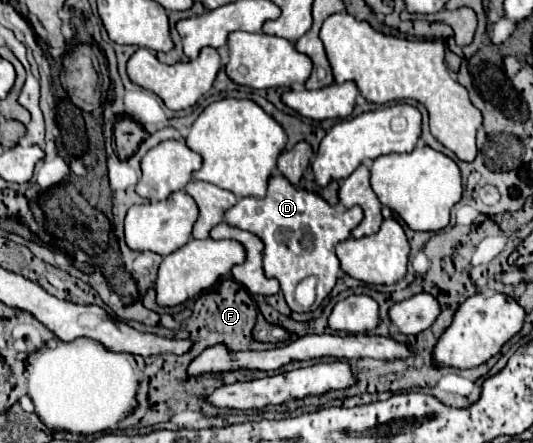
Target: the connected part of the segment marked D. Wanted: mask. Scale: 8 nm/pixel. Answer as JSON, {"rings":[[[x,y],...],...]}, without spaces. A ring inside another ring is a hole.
{"rings":[[[272,175],[268,181],[268,195],[264,199],[258,197],[242,197],[234,207],[224,213],[224,221],[232,227],[246,229],[258,235],[264,241],[264,273],[266,277],[274,277],[280,281],[280,291],[286,297],[286,303],[292,311],[302,311],[302,307],[294,301],[294,287],[304,277],[314,275],[318,279],[316,293],[318,305],[332,291],[336,279],[340,277],[340,263],[334,255],[334,245],[348,239],[350,231],[362,221],[362,209],[340,209],[328,205],[320,195],[290,185],[290,181],[282,175]],[[278,229],[288,229],[290,237],[286,241],[276,239]],[[306,231],[312,233],[312,247],[302,245],[302,237]]]}

